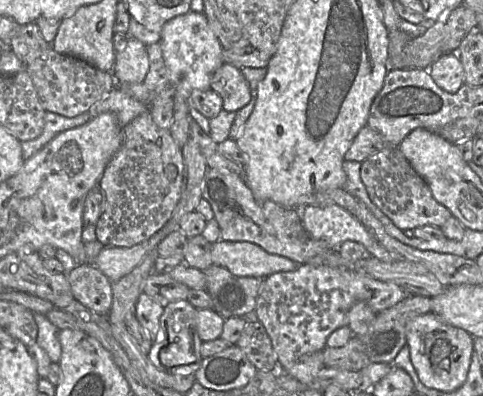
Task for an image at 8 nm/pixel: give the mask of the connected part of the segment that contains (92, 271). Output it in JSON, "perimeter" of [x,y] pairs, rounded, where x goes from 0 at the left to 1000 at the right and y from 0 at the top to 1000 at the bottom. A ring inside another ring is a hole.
{"perimeter":[[[157,669],[139,689],[149,742],[168,768],[205,795],[224,795],[232,775],[232,712],[195,669]]]}

